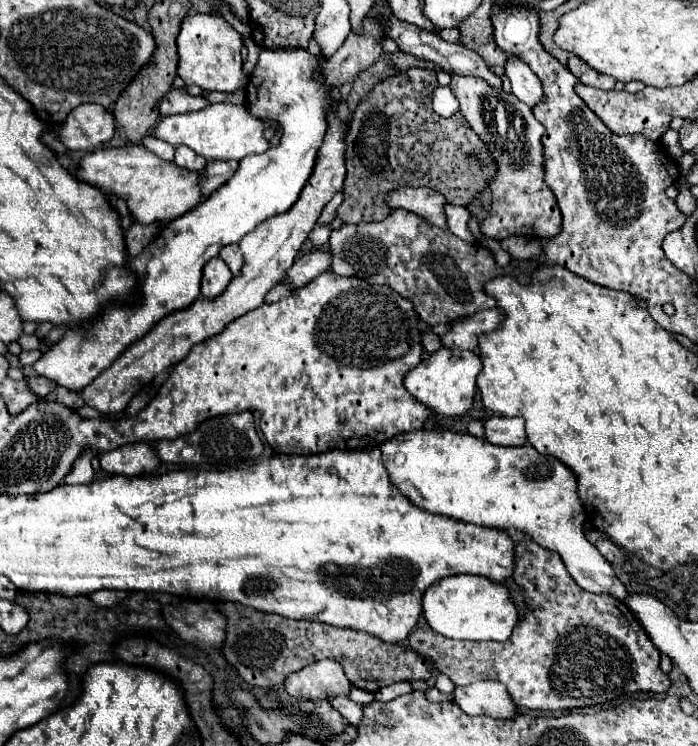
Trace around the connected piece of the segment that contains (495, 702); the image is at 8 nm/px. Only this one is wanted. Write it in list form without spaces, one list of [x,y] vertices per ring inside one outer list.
[[[492,680],[458,686],[454,688],[452,696],[454,702],[470,716],[486,714],[492,718],[512,718],[518,714],[518,708],[512,704],[512,698],[508,698],[508,692],[504,692],[504,686]]]

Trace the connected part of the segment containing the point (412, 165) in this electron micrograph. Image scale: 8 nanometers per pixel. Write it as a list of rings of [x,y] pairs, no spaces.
[[[410,68],[396,76],[390,76],[376,84],[364,100],[356,106],[350,128],[346,134],[346,180],[344,180],[344,202],[338,206],[336,216],[346,222],[378,222],[388,216],[384,196],[400,186],[426,186],[440,192],[450,204],[470,206],[478,200],[480,192],[494,174],[494,160],[486,144],[468,128],[468,122],[456,112],[450,118],[440,118],[432,112],[432,92],[438,86],[436,70]]]

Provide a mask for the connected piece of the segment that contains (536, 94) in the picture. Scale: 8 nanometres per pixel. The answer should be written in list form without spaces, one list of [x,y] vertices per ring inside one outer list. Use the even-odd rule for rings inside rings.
[[[508,58],[506,66],[504,66],[504,74],[508,76],[508,80],[512,84],[512,94],[518,100],[528,104],[530,108],[540,102],[540,96],[542,96],[540,80],[536,80],[536,76],[528,68],[528,64],[524,64],[520,58]]]

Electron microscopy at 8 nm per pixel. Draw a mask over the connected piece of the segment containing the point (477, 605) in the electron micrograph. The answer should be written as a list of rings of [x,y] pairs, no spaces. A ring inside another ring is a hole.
[[[458,574],[438,580],[422,596],[422,614],[428,626],[454,640],[496,640],[504,642],[512,634],[518,614],[510,602],[510,594],[502,584],[494,584],[488,578]]]

